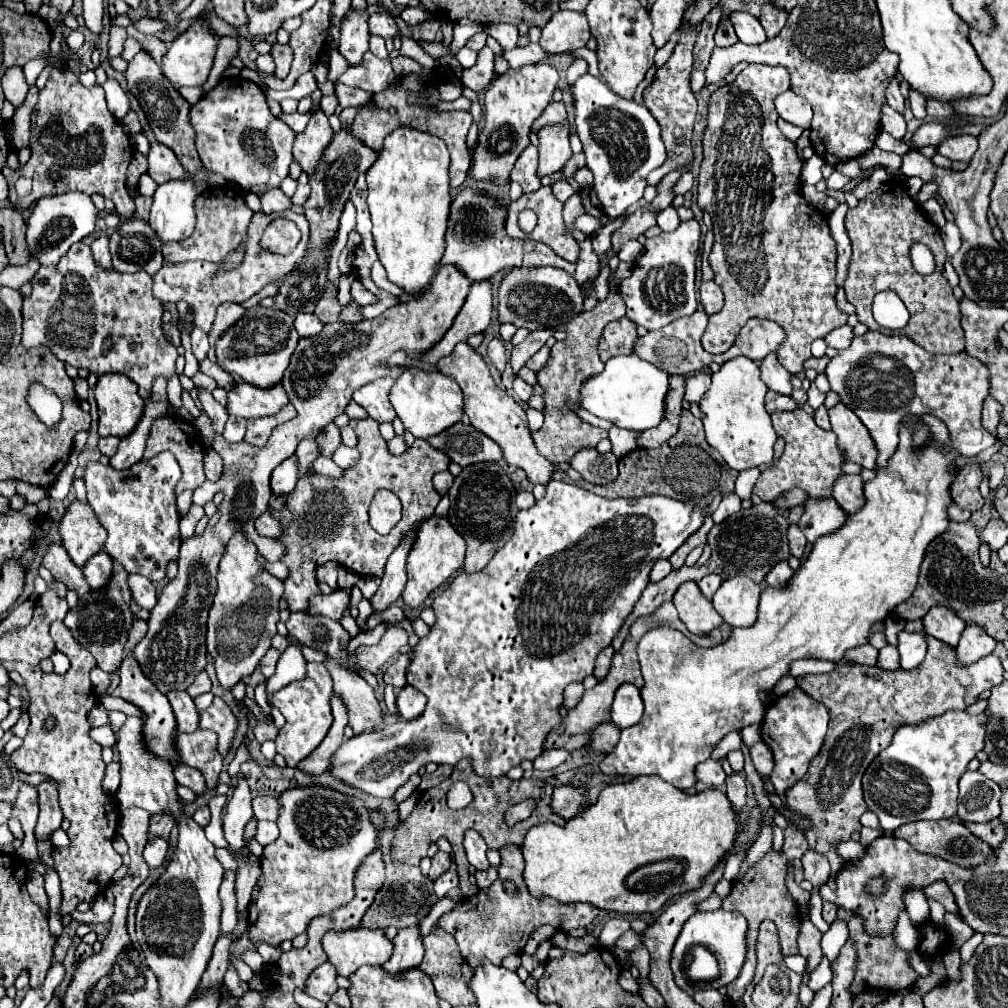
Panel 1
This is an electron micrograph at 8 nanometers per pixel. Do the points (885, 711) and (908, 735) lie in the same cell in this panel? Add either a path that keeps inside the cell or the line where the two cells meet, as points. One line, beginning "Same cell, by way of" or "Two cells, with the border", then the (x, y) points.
Two cells, with the border (875, 758), (891, 745), (893, 736), (897, 733), (897, 730), (901, 729), (901, 726), (918, 724), (942, 714)

